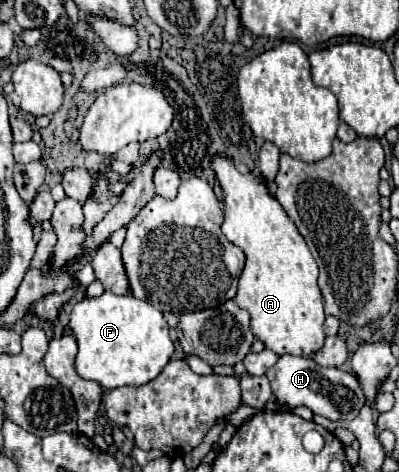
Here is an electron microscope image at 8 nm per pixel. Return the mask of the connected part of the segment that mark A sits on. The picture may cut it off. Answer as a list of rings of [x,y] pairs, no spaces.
[[[214,154],[210,158],[210,168],[214,170],[218,184],[224,192],[224,222],[222,232],[224,236],[236,244],[246,254],[246,266],[240,274],[238,282],[238,294],[234,302],[248,310],[250,314],[250,330],[258,340],[264,342],[266,348],[282,354],[292,356],[310,356],[312,352],[318,352],[324,344],[324,300],[318,288],[318,266],[312,258],[312,252],[308,250],[302,234],[296,230],[296,224],[288,218],[286,210],[280,206],[276,196],[270,194],[268,184],[258,180],[254,172],[242,174],[234,162],[224,154]]]

